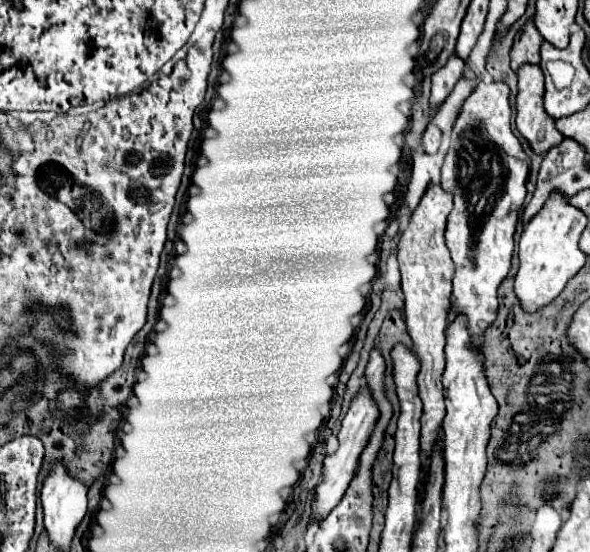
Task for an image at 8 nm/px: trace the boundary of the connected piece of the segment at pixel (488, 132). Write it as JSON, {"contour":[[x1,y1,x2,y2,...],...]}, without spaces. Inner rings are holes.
{"contour":[[479,82,471,96,465,100,461,114,451,130,451,144,441,166,441,188,453,194,453,210,447,218,445,240,455,262,453,276,453,304,449,310,449,320,455,314,465,314,469,318,469,332,473,340,481,338,481,322,491,324,497,314,497,288,507,276,513,254,513,234,519,218,519,210,525,200,525,182,529,176,531,160,523,152,519,138,511,130,511,104,509,86,505,82]]}

